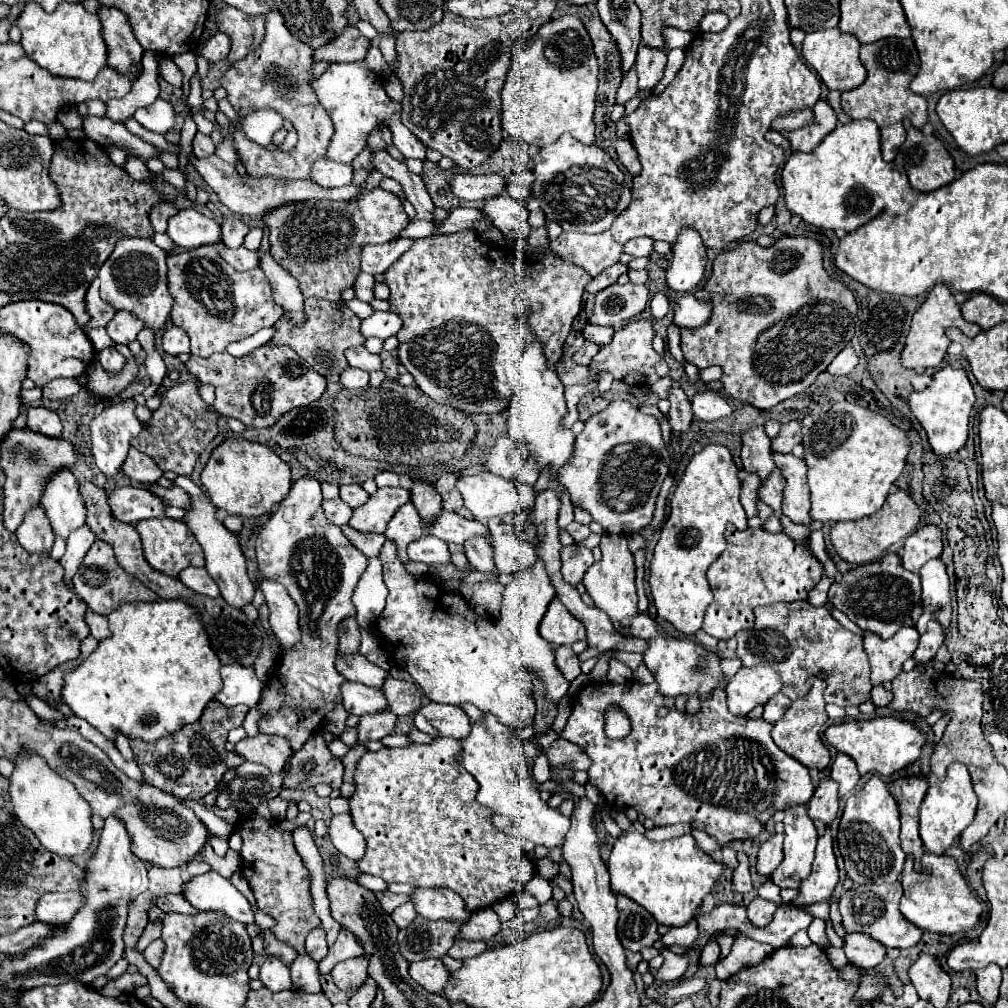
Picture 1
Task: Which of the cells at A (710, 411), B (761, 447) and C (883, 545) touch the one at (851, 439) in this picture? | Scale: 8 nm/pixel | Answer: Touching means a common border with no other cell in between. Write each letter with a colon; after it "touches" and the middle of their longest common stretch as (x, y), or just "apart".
A: apart
B: apart
C: touches (867, 515)

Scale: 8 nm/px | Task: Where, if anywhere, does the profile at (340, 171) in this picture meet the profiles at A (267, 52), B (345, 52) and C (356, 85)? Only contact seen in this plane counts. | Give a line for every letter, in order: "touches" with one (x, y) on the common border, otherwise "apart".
A: touches (312, 166)
B: apart
C: touches (337, 161)

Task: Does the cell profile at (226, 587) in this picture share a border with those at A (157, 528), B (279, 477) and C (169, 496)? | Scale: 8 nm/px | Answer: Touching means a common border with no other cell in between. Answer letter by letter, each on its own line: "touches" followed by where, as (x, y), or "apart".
A: touches (198, 542)
B: touches (208, 498)
C: touches (187, 495)

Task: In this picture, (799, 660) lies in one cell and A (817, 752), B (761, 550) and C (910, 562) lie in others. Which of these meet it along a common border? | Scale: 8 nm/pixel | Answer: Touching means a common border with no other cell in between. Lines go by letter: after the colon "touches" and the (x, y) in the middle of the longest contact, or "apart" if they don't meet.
A: touches (811, 685)
B: touches (767, 605)
C: apart

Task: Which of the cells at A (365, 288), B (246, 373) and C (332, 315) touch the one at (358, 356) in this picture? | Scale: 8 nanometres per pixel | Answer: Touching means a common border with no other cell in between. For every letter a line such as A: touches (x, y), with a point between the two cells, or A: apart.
A: apart
B: apart
C: touches (346, 356)

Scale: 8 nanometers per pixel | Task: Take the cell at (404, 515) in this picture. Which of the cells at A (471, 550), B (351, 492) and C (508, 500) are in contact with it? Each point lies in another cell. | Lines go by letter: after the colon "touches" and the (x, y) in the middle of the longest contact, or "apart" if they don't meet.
A: apart
B: apart
C: apart

